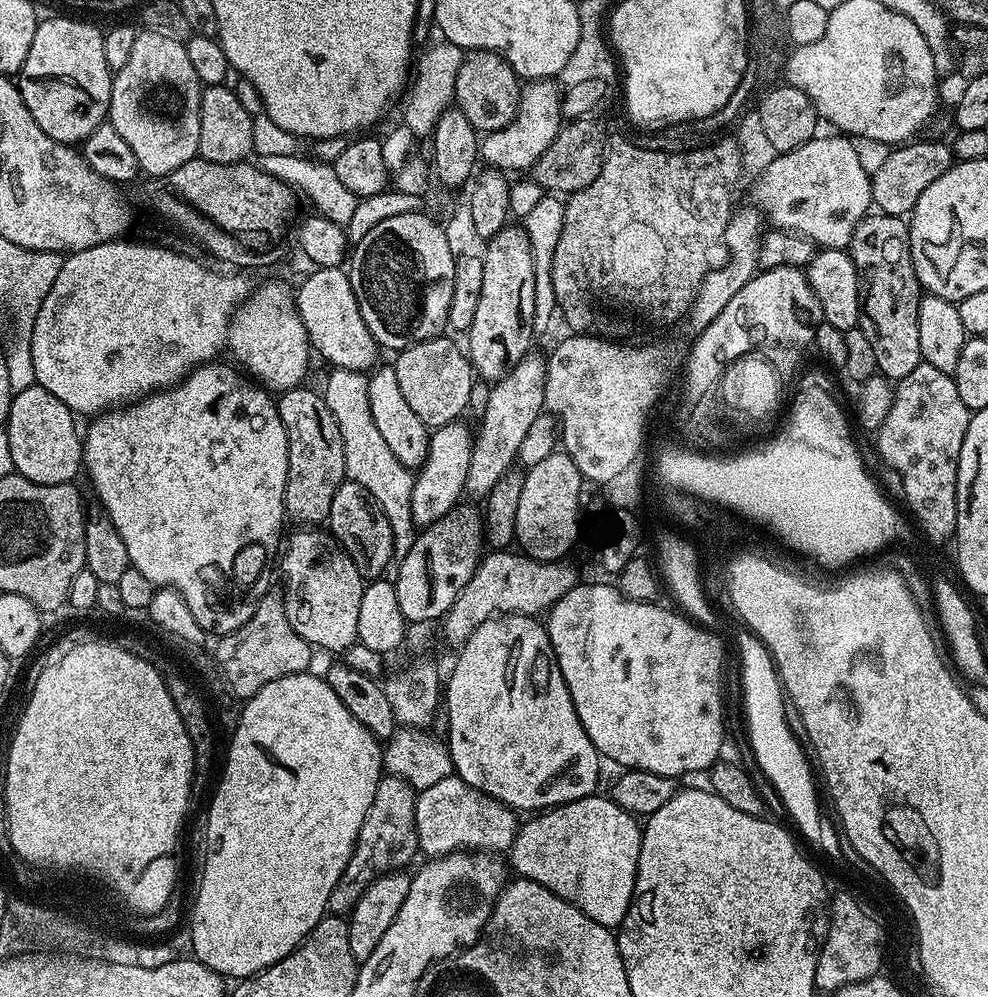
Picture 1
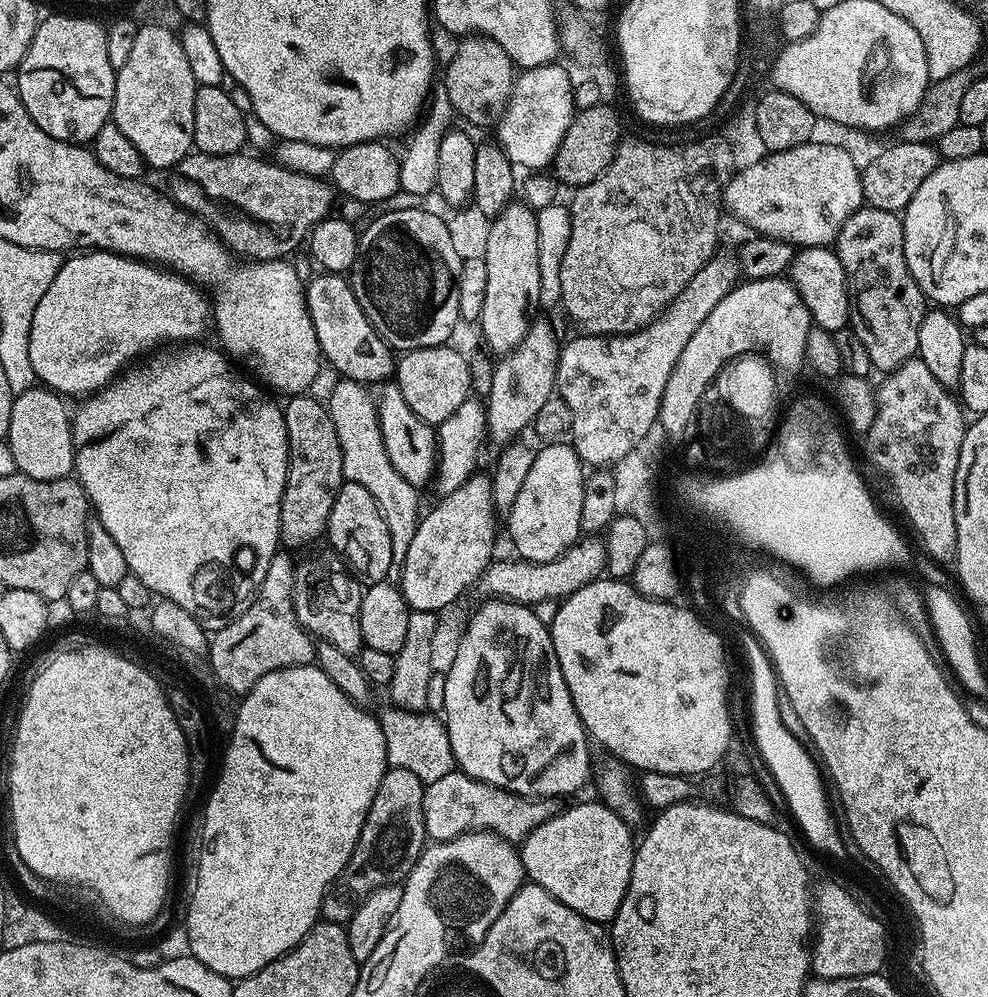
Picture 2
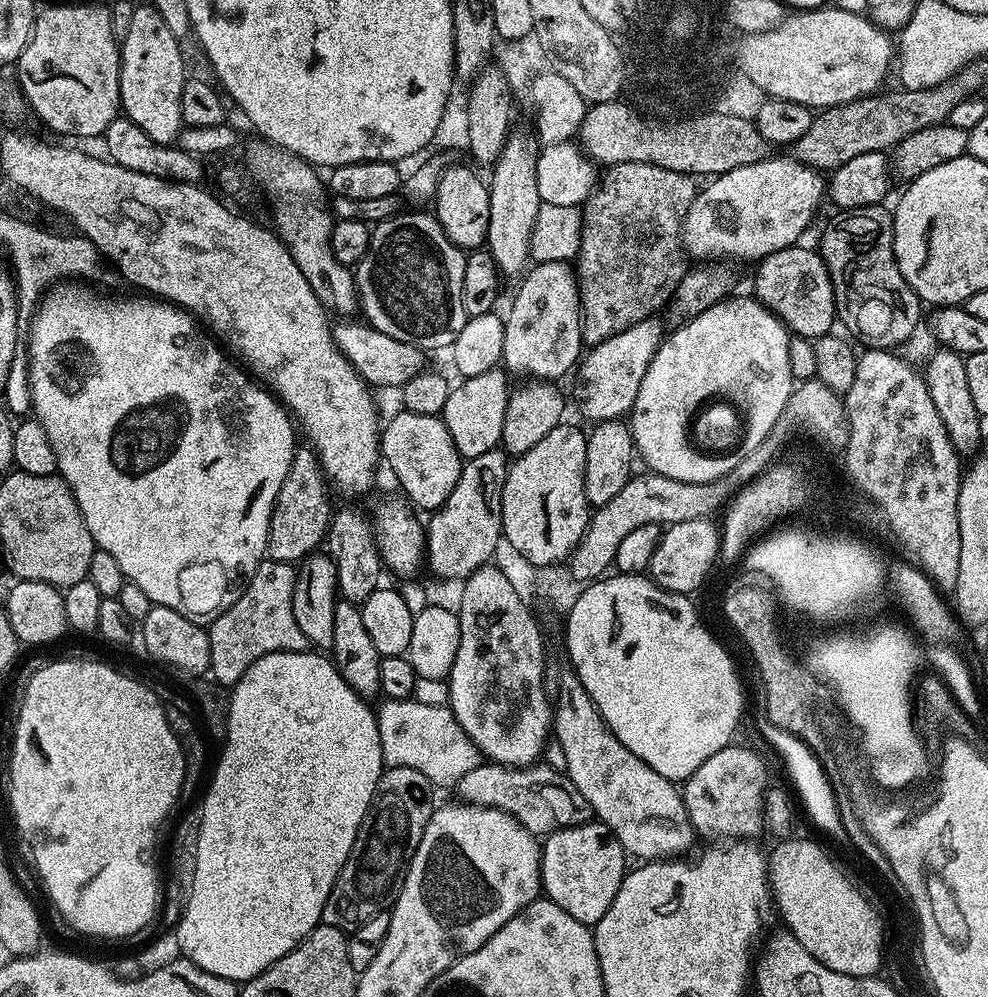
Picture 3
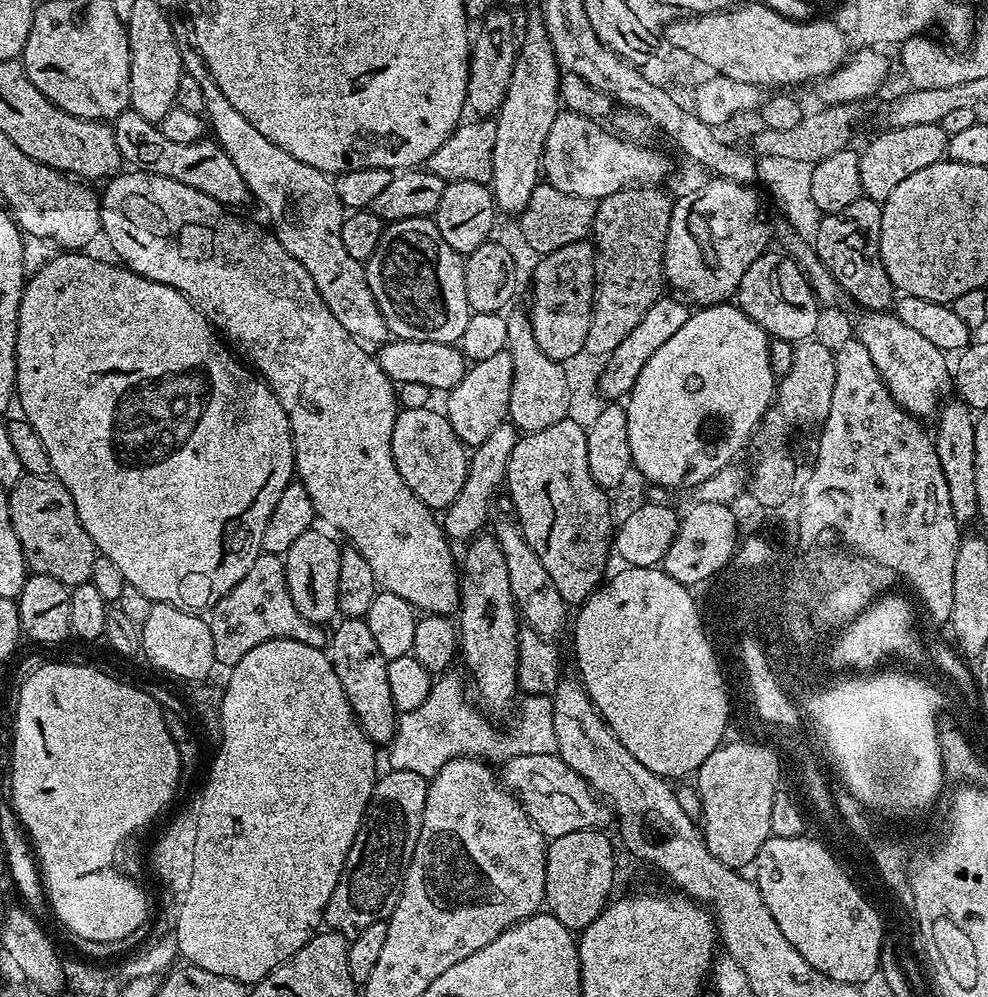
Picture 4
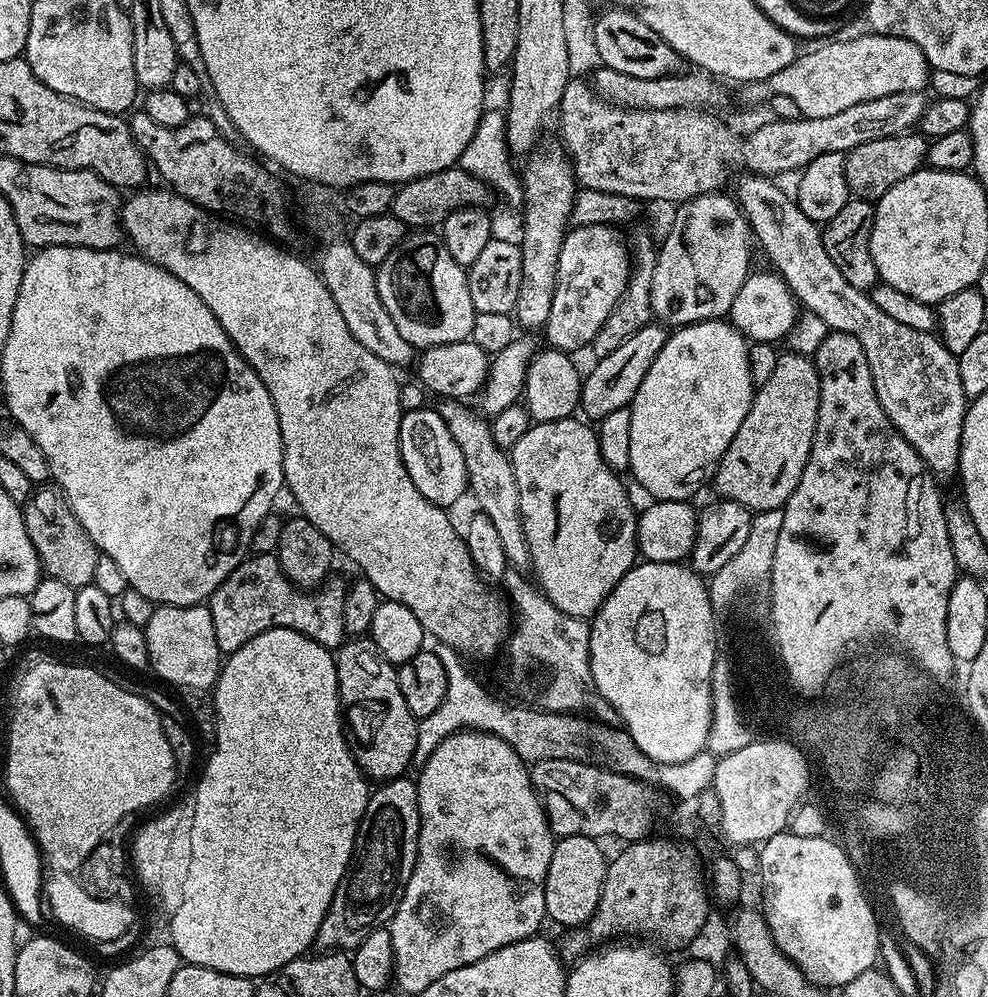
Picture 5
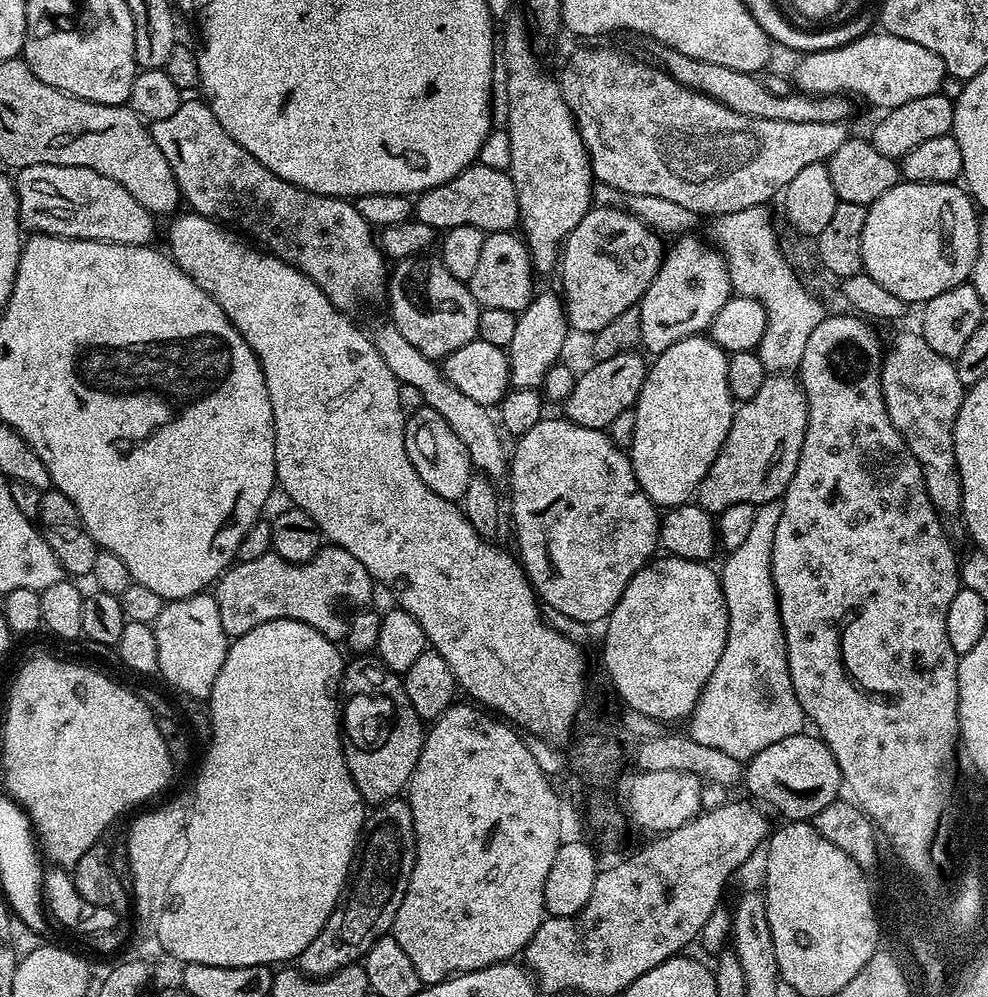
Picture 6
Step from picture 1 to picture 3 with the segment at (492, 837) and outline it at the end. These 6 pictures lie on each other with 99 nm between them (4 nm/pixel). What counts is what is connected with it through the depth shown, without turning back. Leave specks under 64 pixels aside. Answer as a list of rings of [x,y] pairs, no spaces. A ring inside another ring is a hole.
[[[482,762],[470,770],[470,774],[463,776],[458,785],[459,792],[465,805],[502,810],[537,838],[543,838],[549,832],[557,832],[559,828],[573,828],[589,823],[593,819],[590,802],[578,794],[578,786],[574,786],[574,782],[570,782],[563,771],[555,772],[547,768],[544,762],[526,768],[509,768],[502,764]]]

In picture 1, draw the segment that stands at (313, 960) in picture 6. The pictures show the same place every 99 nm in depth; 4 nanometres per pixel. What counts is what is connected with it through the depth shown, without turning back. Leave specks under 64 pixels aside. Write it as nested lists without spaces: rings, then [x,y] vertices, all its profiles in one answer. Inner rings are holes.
[[[385,775],[378,782],[378,790],[374,790],[374,802],[370,810],[366,810],[366,818],[362,822],[362,830],[356,839],[356,849],[352,852],[350,862],[346,862],[346,870],[342,870],[342,878],[330,890],[328,912],[332,914],[351,913],[352,907],[362,898],[362,894],[385,872],[407,869],[408,863],[418,856],[420,843],[416,833],[416,798],[417,789],[397,776]]]

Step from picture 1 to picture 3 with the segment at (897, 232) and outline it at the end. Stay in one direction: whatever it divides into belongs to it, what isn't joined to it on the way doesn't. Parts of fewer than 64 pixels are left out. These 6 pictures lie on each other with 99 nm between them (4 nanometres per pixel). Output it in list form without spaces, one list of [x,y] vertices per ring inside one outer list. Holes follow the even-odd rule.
[[[871,204],[837,211],[837,216],[825,226],[824,233],[820,236],[818,251],[830,274],[839,323],[844,323],[854,335],[868,340],[868,348],[896,350],[903,340],[908,340],[915,334],[916,327],[920,324],[922,301],[906,282],[906,278],[902,278],[902,270],[898,270],[892,245],[892,212],[886,209],[879,204]]]

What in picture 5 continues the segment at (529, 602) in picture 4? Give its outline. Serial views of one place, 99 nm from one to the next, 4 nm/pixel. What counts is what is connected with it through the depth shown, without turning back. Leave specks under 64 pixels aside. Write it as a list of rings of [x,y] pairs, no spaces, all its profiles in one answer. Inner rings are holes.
[[[447,398],[441,399],[438,404],[442,422],[446,422],[446,430],[450,430],[454,442],[458,442],[458,450],[462,450],[462,458],[466,458],[468,492],[476,499],[475,507],[484,512],[498,529],[502,550],[506,550],[509,565],[513,569],[531,569],[532,555],[526,542],[522,506],[518,498],[518,478],[514,478],[512,457],[498,446],[498,442],[494,442],[491,423],[475,407],[472,409],[468,406],[467,403]]]

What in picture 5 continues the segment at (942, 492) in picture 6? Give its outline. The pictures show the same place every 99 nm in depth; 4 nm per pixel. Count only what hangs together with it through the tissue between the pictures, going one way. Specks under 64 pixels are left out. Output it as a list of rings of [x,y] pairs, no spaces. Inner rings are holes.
[[[744,174],[736,184],[734,199],[744,210],[744,217],[752,227],[755,243],[768,255],[773,269],[788,283],[788,289],[796,298],[796,303],[805,313],[822,318],[830,330],[845,332],[858,342],[862,342],[862,350],[866,350],[866,358],[870,362],[870,378],[874,382],[874,394],[878,394],[878,402],[890,418],[902,438],[914,446],[914,450],[922,458],[929,472],[936,477],[941,485],[957,479],[960,471],[960,439],[962,438],[962,422],[968,413],[970,398],[962,390],[962,374],[958,374],[960,365],[958,357],[947,348],[943,340],[932,332],[910,330],[910,326],[902,326],[902,322],[894,322],[890,314],[885,314],[874,306],[871,295],[865,289],[850,286],[838,266],[826,254],[821,225],[816,224],[796,204],[791,195],[788,196],[779,188],[775,179]]]

